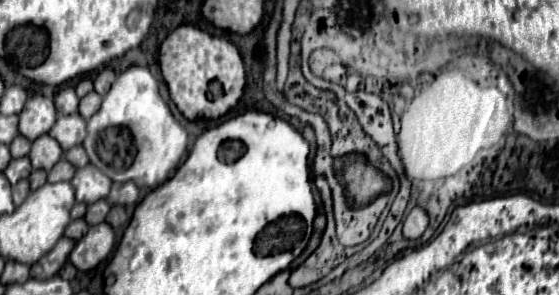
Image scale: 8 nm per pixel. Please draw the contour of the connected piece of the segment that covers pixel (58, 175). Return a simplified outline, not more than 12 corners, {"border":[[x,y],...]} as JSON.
{"border":[[61,159],[51,171],[49,181],[71,181],[75,167]]}

